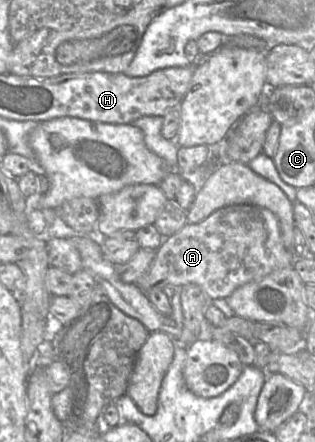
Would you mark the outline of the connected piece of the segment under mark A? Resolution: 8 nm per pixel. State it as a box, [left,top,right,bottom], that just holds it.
[136,204,294,298]

